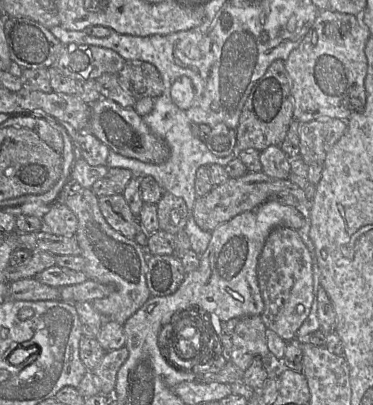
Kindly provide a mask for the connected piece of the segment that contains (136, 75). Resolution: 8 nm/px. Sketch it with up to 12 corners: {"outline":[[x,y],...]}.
{"outline":[[127,60],[117,74],[136,100],[163,93],[158,69]]}

